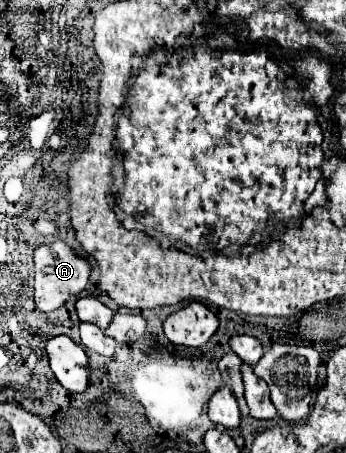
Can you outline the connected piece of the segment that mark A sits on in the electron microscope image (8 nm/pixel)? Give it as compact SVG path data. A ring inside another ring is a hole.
M54 241L50 245L42 245L34 251L34 265L36 265L36 283L34 283L34 301L36 307L44 313L50 313L62 307L70 297L78 297L88 281L90 281L90 263L88 259L80 257L70 245L64 241Z

